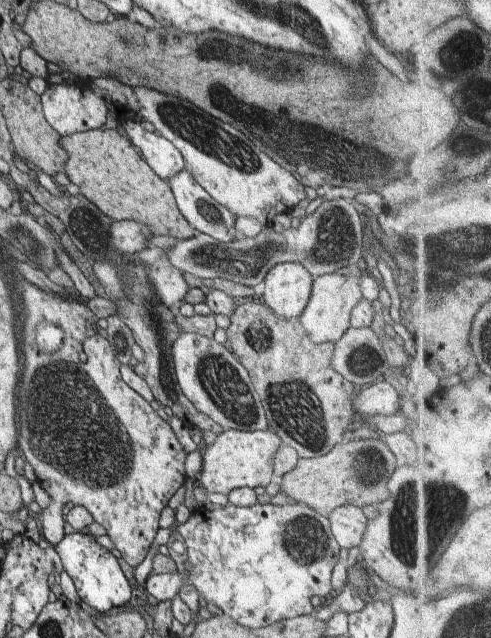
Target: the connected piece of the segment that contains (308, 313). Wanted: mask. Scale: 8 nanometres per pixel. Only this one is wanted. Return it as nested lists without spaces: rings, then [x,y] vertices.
[[[336,273],[315,277],[310,300],[304,312],[298,317],[298,322],[315,343],[335,343],[351,326],[350,317],[354,306],[363,299],[362,291],[358,288],[358,276],[346,276]]]

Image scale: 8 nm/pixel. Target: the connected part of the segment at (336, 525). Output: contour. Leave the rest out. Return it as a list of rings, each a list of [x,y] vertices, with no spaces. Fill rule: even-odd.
[[[344,505],[328,517],[336,542],[348,551],[355,551],[364,538],[369,521],[361,507]]]

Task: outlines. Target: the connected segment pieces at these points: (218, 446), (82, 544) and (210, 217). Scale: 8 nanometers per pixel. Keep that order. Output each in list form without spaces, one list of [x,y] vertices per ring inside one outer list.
[[[270,428],[260,431],[227,430],[218,434],[216,440],[204,448],[202,470],[198,474],[200,484],[208,493],[230,494],[237,488],[266,488],[274,477],[274,456],[282,446],[281,438]]]
[[[89,534],[64,535],[60,544],[54,547],[59,556],[59,569],[65,570],[72,578],[81,600],[98,612],[111,608],[122,608],[132,596],[132,587],[120,568],[118,559],[106,548],[99,545]]]
[[[185,168],[168,180],[170,190],[175,196],[176,204],[184,218],[195,228],[196,232],[207,234],[220,242],[220,235],[232,230],[237,217],[218,204],[192,178]]]

